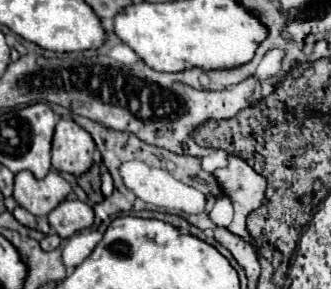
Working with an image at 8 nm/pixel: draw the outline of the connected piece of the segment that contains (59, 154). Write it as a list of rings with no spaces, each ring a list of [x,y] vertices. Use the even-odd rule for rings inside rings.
[[[60,120],[52,142],[52,166],[60,172],[80,176],[90,170],[94,154],[92,136],[74,120]]]

